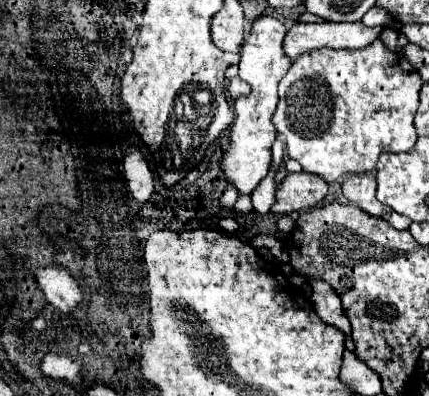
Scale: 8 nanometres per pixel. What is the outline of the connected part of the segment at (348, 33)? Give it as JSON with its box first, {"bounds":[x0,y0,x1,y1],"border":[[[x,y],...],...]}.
{"bounds":[285,23,381,59],"border":[[[299,23],[293,25],[285,37],[285,53],[295,59],[301,53],[335,47],[335,49],[361,49],[371,45],[381,33],[381,27],[365,27],[359,23]]]}

